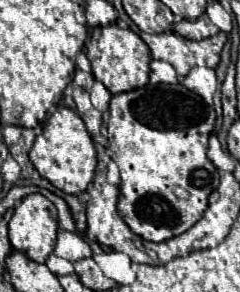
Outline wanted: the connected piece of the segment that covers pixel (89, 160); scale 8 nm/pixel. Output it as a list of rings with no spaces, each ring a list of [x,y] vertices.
[[[59,107],[49,115],[49,121],[43,127],[41,135],[35,137],[29,159],[43,179],[69,195],[85,193],[87,185],[93,181],[97,167],[97,151],[93,147],[93,139],[89,137],[81,117],[77,117],[77,113],[67,107]]]

